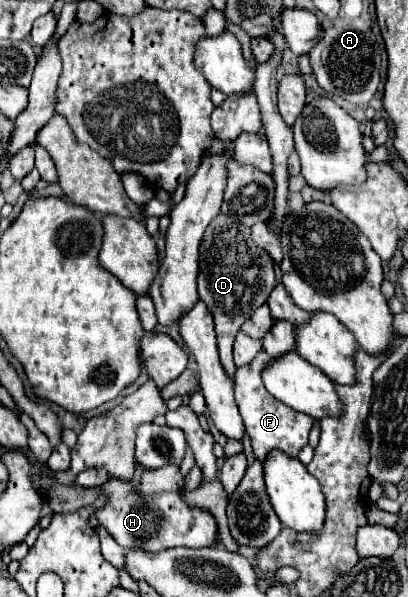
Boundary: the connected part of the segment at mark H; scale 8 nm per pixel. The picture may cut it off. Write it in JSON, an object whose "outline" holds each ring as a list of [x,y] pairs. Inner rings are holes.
{"outline":[[[138,465],[136,475],[130,483],[108,481],[104,487],[104,491],[108,493],[108,501],[102,509],[94,511],[100,525],[106,527],[106,531],[118,541],[118,545],[122,545],[124,549],[144,549],[144,551],[162,551],[162,549],[170,549],[170,547],[178,547],[178,545],[182,545],[182,547],[212,547],[218,539],[218,525],[216,525],[216,519],[208,511],[186,507],[186,503],[180,499],[180,493],[162,493],[154,499],[140,499],[134,495],[134,487],[138,485],[142,471],[144,471],[144,467]]]}

